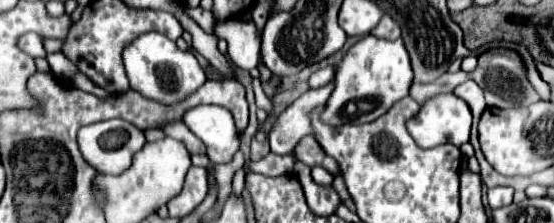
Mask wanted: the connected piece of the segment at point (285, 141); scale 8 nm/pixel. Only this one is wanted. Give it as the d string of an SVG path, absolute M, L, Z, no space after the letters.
M332 83L314 91L306 91L302 97L298 97L288 106L278 116L272 131L268 133L270 151L278 155L288 155L294 151L296 143L302 137L312 135L314 131L310 125L310 111L316 109L320 103L326 103L330 93L332 93Z

